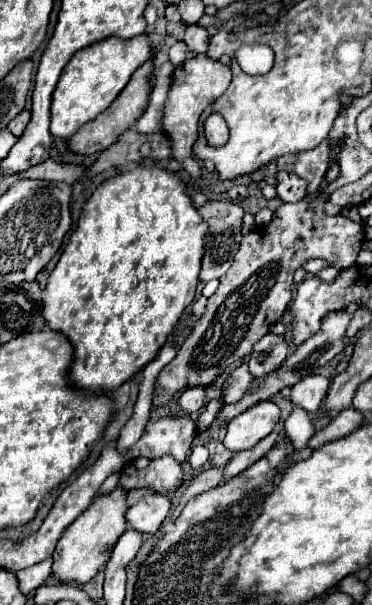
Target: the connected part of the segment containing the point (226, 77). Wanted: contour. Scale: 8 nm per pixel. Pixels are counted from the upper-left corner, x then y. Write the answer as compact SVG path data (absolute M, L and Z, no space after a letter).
M198 54L192 60L186 60L184 64L176 66L172 74L172 88L170 88L170 98L164 104L162 110L162 130L172 142L172 158L182 164L182 168L192 176L192 178L202 178L200 164L192 158L192 144L196 142L198 136L198 118L210 106L214 100L222 96L222 92L230 84L230 68L222 66L216 60L210 60L206 54Z

